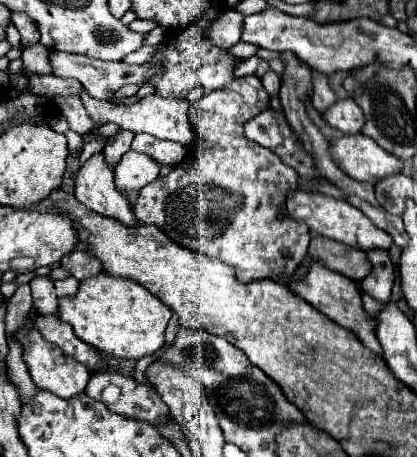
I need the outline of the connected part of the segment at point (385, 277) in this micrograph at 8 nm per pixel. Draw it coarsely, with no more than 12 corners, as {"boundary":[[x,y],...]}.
{"boundary":[[372,250],[372,274],[360,286],[380,304],[388,304],[394,268],[386,250]]}

